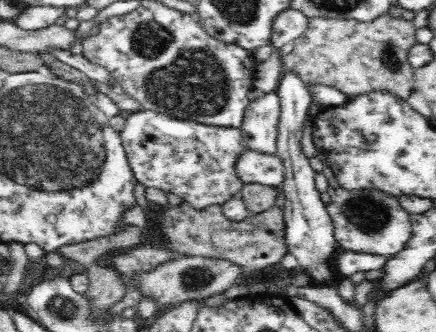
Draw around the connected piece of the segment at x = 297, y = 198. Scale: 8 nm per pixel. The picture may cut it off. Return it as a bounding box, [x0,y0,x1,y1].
[276,71,342,286]

